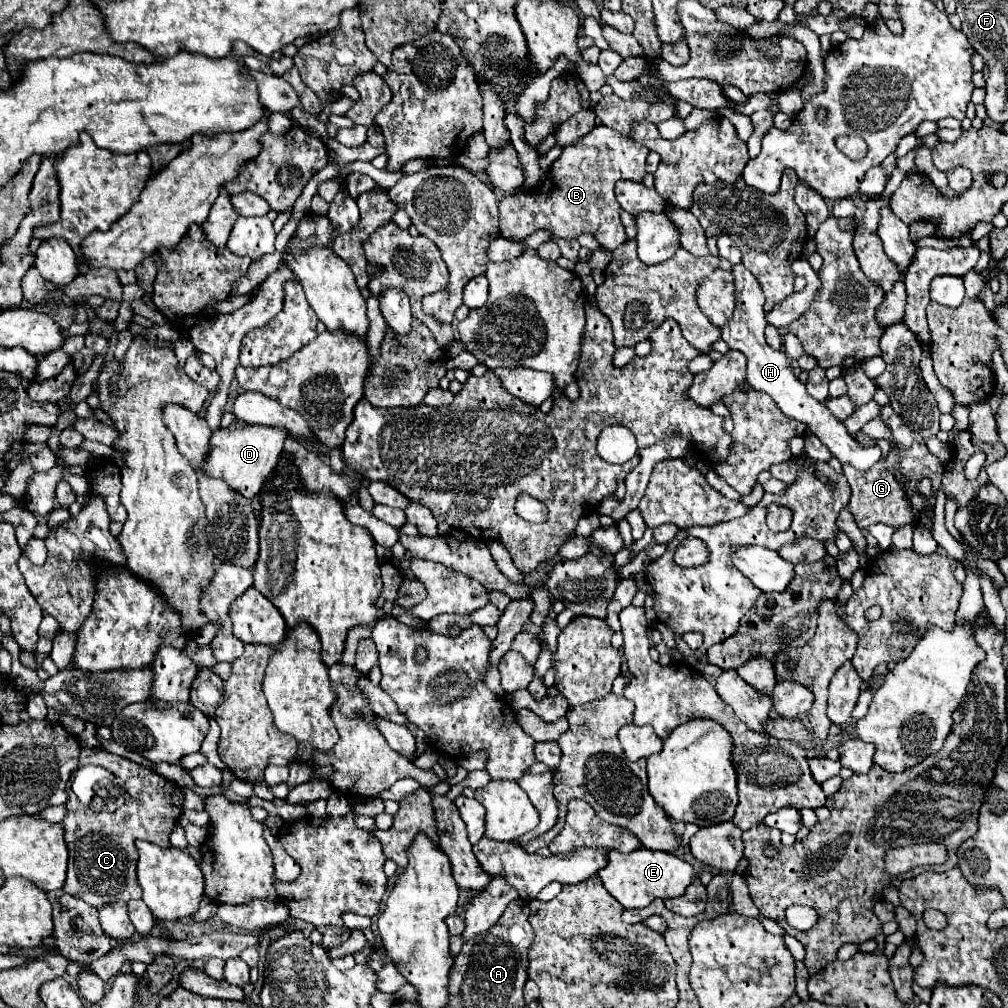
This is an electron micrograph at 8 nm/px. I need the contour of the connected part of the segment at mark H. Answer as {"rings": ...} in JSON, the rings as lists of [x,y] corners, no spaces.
{"rings":[[[743,263],[733,267],[733,275],[735,275],[735,285],[737,285],[737,291],[735,291],[737,305],[735,305],[733,317],[721,327],[721,331],[723,331],[721,339],[729,347],[745,353],[745,357],[749,361],[749,365],[747,365],[747,387],[753,389],[753,391],[771,395],[773,401],[779,405],[779,409],[787,417],[805,423],[807,425],[807,433],[815,435],[839,461],[849,463],[855,469],[867,471],[873,463],[877,463],[881,459],[881,449],[879,447],[869,447],[869,449],[859,447],[853,441],[853,437],[847,433],[845,425],[825,407],[825,403],[819,403],[817,399],[813,399],[807,393],[805,385],[795,377],[791,361],[787,359],[787,355],[783,351],[773,351],[773,349],[769,349],[769,345],[765,345],[763,331],[767,327],[767,321],[765,321],[765,311],[763,311],[765,297],[761,293],[761,287],[759,287],[757,279],[753,277],[753,273],[745,269]]]}

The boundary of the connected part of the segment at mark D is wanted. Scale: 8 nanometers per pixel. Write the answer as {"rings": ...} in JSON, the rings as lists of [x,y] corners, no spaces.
{"rings":[[[237,425],[233,429],[217,429],[211,437],[211,451],[205,459],[205,473],[211,477],[225,479],[231,489],[237,489],[243,497],[253,499],[263,481],[269,477],[279,461],[287,429],[267,425]]]}

